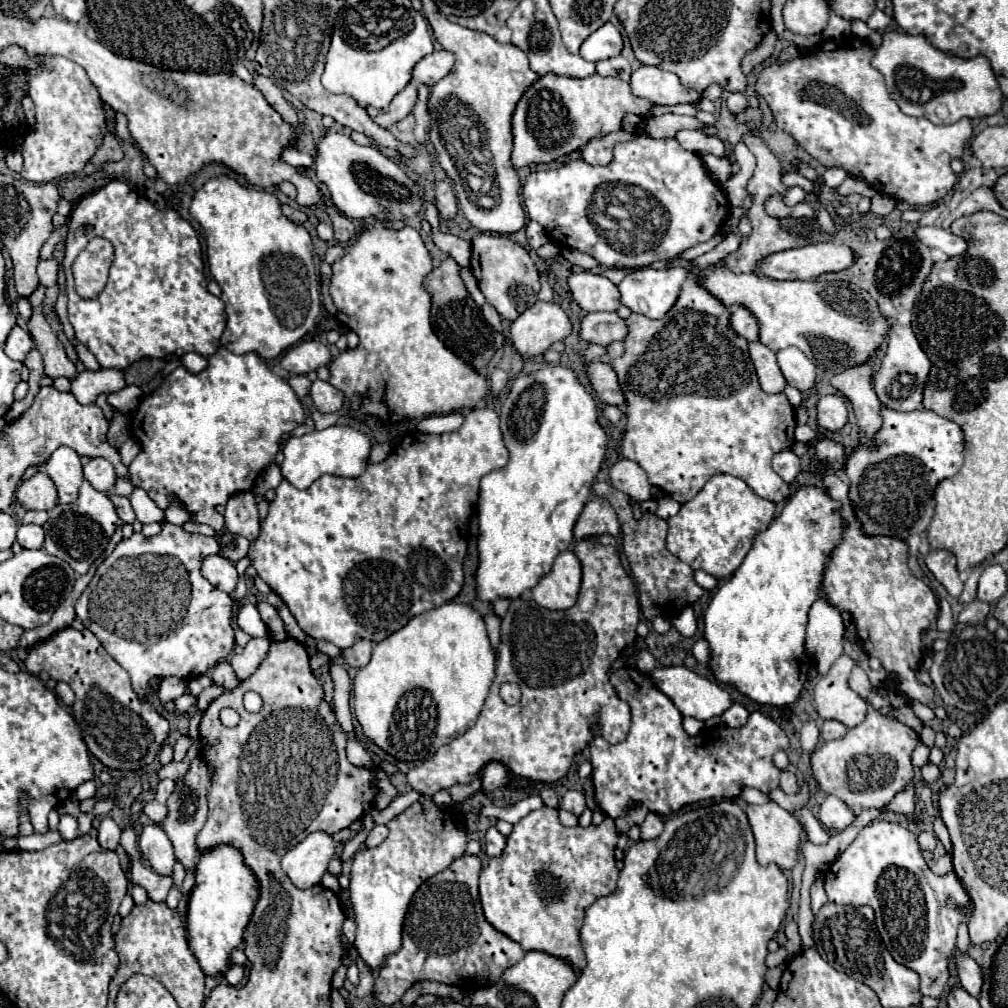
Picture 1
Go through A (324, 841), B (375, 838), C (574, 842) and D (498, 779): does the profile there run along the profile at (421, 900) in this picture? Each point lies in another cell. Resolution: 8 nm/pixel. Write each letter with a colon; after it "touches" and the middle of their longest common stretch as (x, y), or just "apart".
A: apart
B: apart
C: touches (489, 921)
D: apart

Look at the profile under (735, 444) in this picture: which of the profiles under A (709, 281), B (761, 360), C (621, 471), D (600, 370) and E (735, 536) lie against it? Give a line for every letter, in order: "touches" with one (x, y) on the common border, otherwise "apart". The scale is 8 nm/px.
A: touches (709, 291)
B: touches (760, 386)
C: touches (641, 468)
D: touches (619, 383)
E: touches (737, 478)

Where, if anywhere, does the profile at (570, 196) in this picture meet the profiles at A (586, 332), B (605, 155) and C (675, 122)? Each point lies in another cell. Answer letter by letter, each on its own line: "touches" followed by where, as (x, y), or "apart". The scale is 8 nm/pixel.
A: apart
B: touches (612, 154)
C: touches (658, 138)

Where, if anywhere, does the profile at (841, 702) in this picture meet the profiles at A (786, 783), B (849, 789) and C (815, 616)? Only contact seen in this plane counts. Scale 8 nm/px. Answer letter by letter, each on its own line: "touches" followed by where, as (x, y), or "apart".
A: apart
B: touches (862, 720)
C: touches (831, 667)

